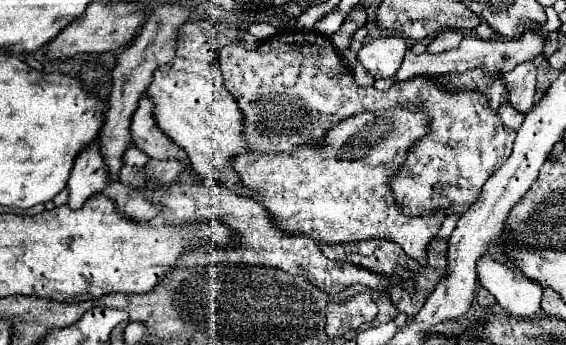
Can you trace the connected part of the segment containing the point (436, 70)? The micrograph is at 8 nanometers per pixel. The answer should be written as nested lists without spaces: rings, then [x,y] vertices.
[[[528,30],[524,32],[518,40],[480,40],[480,38],[474,38],[474,36],[466,36],[458,48],[454,50],[448,50],[448,52],[442,52],[442,54],[420,54],[416,56],[412,50],[406,52],[404,56],[404,62],[402,66],[398,68],[398,72],[394,74],[394,78],[390,82],[400,82],[400,80],[408,80],[408,78],[414,78],[418,74],[426,74],[426,76],[446,76],[446,74],[464,74],[468,70],[474,70],[474,68],[482,68],[484,72],[500,72],[500,74],[506,74],[510,72],[512,68],[516,68],[518,64],[526,62],[526,60],[532,60],[536,56],[542,54],[542,48],[544,48],[544,38],[538,36],[536,32]]]

